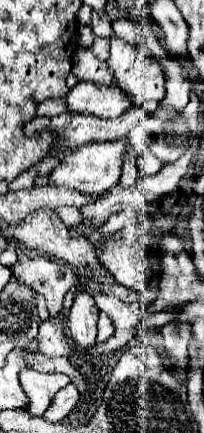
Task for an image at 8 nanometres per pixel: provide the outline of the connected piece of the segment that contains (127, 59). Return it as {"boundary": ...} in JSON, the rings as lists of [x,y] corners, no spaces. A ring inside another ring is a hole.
{"boundary":[[[112,37],[108,67],[112,69],[120,89],[124,89],[128,93],[128,97],[132,97],[134,105],[164,99],[166,87],[164,87],[162,79],[146,77],[146,75],[160,75],[160,73],[154,73],[152,63],[146,63],[140,57],[138,47],[122,41],[120,37]]]}

